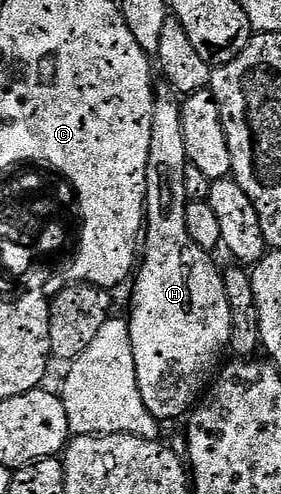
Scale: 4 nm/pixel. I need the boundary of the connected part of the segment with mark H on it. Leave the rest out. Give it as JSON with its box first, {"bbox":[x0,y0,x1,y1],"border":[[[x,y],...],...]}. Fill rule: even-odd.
{"bbox":[127,87,233,422],"border":[[[158,87],[153,102],[153,125],[151,126],[151,154],[147,162],[147,198],[145,204],[145,225],[143,231],[143,255],[139,260],[139,267],[135,272],[133,284],[133,309],[127,313],[129,333],[131,334],[131,350],[135,350],[135,374],[139,382],[139,394],[143,394],[143,406],[153,417],[162,422],[173,420],[176,416],[184,417],[202,399],[203,393],[210,387],[218,367],[217,355],[229,348],[229,339],[233,336],[231,330],[231,306],[227,306],[227,290],[223,286],[223,272],[213,261],[214,257],[199,246],[195,246],[195,238],[187,234],[187,204],[191,196],[185,193],[185,168],[187,169],[187,142],[183,142],[183,118],[181,117],[181,104],[175,99],[174,93],[168,87]]]}

